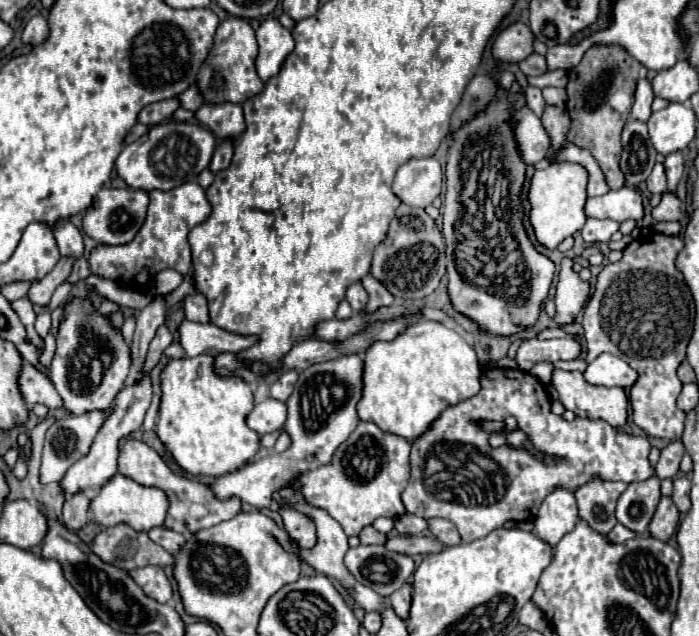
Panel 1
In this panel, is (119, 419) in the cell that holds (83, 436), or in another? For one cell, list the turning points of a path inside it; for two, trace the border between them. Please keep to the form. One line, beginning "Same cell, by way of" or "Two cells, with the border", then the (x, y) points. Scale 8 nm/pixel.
Two cells, with the border (60, 483), (66, 472), (70, 469), (70, 466), (88, 455), (106, 418), (113, 412), (111, 408)

